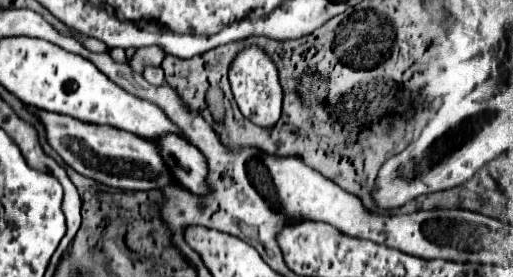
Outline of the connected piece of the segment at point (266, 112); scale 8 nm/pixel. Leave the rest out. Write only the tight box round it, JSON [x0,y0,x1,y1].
[229,46,283,126]

